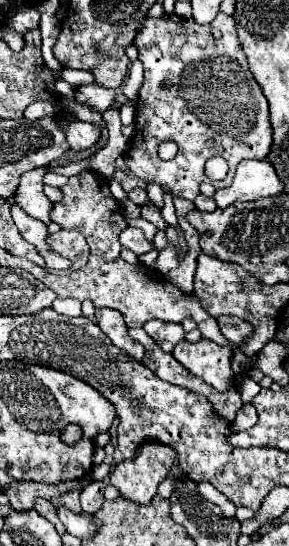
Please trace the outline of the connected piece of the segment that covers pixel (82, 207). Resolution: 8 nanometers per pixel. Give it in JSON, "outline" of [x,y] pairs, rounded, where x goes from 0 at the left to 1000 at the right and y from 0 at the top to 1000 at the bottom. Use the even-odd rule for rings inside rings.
{"outline":[[[287,310],[266,321],[239,324],[232,339],[211,342],[218,364],[183,375],[176,383],[176,405],[197,408],[211,419],[260,419],[287,427],[315,452],[315,467],[294,489],[273,496],[246,496],[232,507],[190,507],[163,500],[149,489],[121,489],[121,507],[156,518],[170,529],[183,529],[204,548],[266,548],[266,551],[322,551],[329,562],[377,562],[398,566],[426,577],[439,599],[495,599],[522,584],[557,584],[557,588],[599,588],[626,592],[633,584],[661,581],[682,592],[682,603],[696,614],[723,625],[744,625],[751,632],[799,636],[806,654],[799,654],[799,672],[813,687],[848,687],[875,665],[889,661],[889,650],[848,650],[834,636],[806,632],[792,621],[772,617],[751,584],[730,584],[689,548],[675,548],[668,537],[633,537],[606,522],[578,518],[571,504],[557,504],[543,493],[516,493],[509,485],[446,485],[412,471],[412,427],[426,416],[439,416],[433,397],[419,394],[412,372],[391,364],[377,350],[377,332],[349,324],[329,313]]]}

